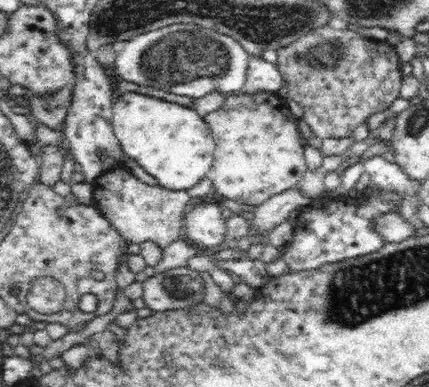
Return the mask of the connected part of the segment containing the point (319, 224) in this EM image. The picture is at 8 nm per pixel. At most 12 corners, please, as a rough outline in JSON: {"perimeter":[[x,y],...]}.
{"perimeter":[[324,197],[300,209],[281,258],[313,270],[378,251],[373,227],[391,212]]}

